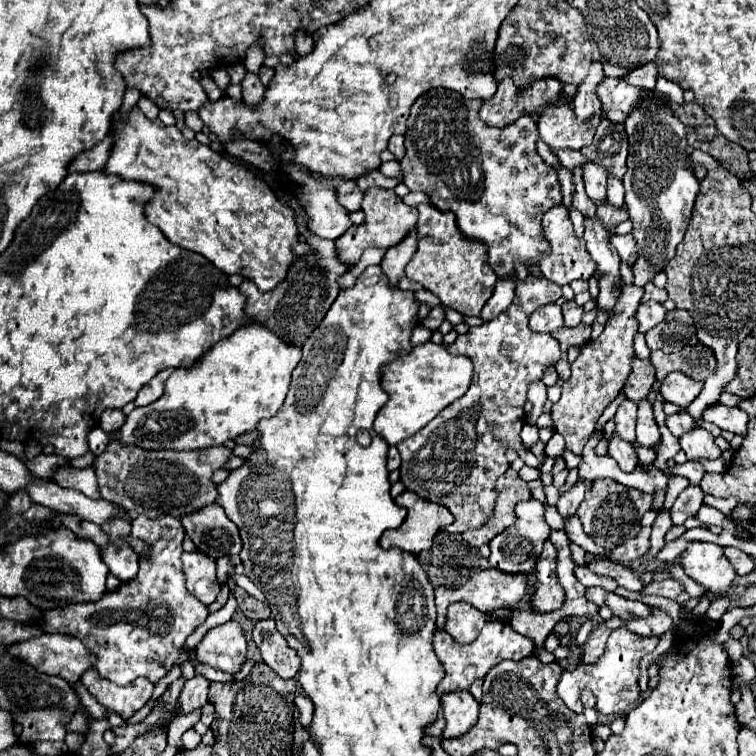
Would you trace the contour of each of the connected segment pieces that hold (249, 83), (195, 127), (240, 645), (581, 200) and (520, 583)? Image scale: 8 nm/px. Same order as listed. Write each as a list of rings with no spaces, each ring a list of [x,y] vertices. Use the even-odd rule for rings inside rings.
[[[247,73],[245,79],[241,81],[241,93],[243,93],[243,101],[247,105],[255,105],[263,99],[263,83],[259,79],[259,75],[253,75],[253,73]]]
[[[197,111],[185,112],[184,122],[185,125],[192,129],[195,133],[201,132],[203,130],[204,125]]]
[[[227,621],[209,629],[195,647],[195,653],[201,663],[233,675],[241,671],[247,659],[247,639],[237,621]]]
[[[571,169],[571,173],[573,173],[573,185],[575,185],[573,207],[579,209],[583,215],[595,215],[595,203],[585,193],[585,185],[583,185],[583,179],[581,179],[581,169]]]
[[[487,569],[487,571],[479,571],[475,577],[471,577],[461,589],[443,589],[443,587],[439,587],[435,591],[436,627],[444,630],[449,603],[467,601],[467,603],[475,605],[477,609],[481,609],[483,613],[491,613],[491,611],[501,609],[501,607],[517,605],[521,601],[521,597],[525,595],[525,585],[527,585],[525,575],[511,575],[511,573],[503,573],[503,571],[497,571],[497,569]]]

